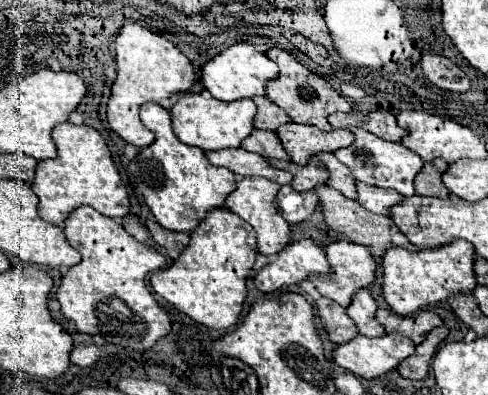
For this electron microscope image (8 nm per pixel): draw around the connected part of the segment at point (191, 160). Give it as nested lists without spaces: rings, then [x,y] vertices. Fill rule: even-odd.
[[[144,103],[144,107],[140,107],[140,117],[142,123],[154,131],[156,141],[130,161],[130,173],[146,197],[156,221],[164,229],[192,233],[210,211],[224,207],[226,197],[236,189],[236,177],[228,169],[210,165],[204,151],[198,147],[184,145],[174,135],[170,113],[164,107],[156,103]]]

